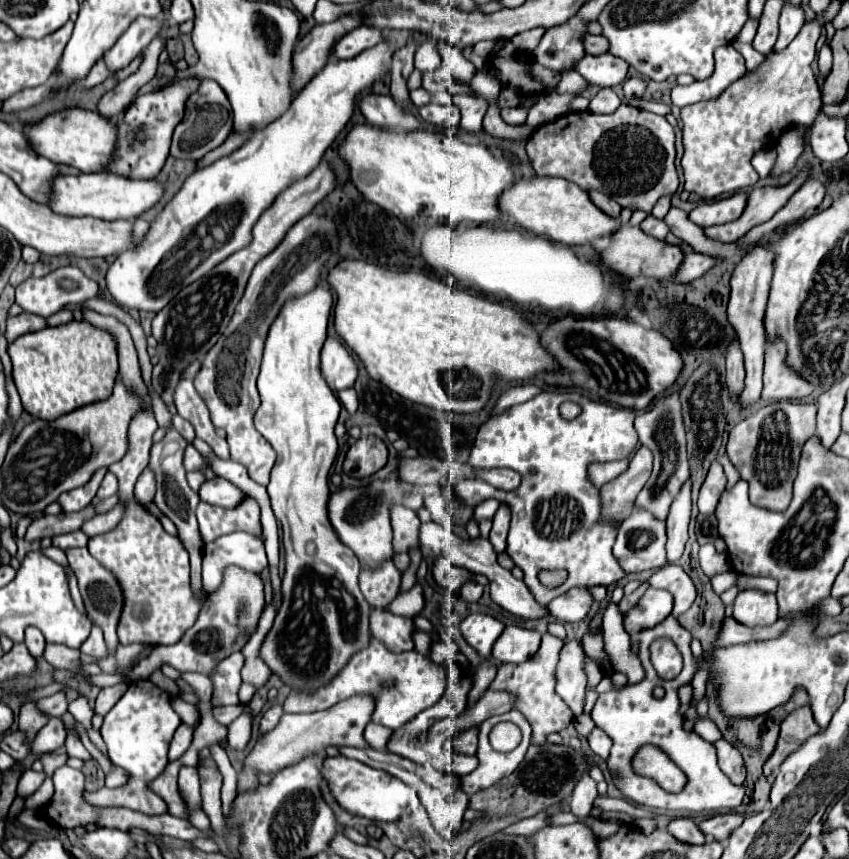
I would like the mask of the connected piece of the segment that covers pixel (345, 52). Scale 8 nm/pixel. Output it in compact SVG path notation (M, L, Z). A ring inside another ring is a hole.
M360 25L360 27L348 31L344 37L340 37L334 43L332 57L336 57L336 59L356 57L358 53L362 53L362 49L370 49L370 45L376 45L378 41L382 41L380 29L362 29L362 25Z

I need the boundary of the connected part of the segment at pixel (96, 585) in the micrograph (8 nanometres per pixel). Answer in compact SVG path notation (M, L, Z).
M82 547L82 549L66 549L66 555L68 555L68 563L70 563L70 567L72 567L72 571L74 571L76 579L78 579L78 587L80 587L82 601L84 601L84 607L88 611L88 617L102 629L108 653L114 653L118 643L120 643L118 635L116 635L116 627L118 627L118 621L120 621L120 615L122 615L122 607L124 607L122 587L120 587L116 575L110 573L104 565L100 565L88 553L86 547Z

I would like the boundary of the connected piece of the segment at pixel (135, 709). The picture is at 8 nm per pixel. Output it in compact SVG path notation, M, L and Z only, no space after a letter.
M148 679L132 681L120 701L104 717L100 735L108 747L108 757L114 765L128 773L128 783L118 789L106 789L106 795L116 795L116 805L150 807L150 813L166 813L166 803L150 789L150 783L168 765L168 745L182 719L172 709L170 695Z

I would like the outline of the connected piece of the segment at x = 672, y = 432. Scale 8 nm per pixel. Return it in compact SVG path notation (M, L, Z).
M678 393L656 399L654 405L648 411L644 411L644 413L640 413L636 417L634 427L638 431L640 443L644 447L648 447L652 451L652 455L654 455L652 475L646 481L644 489L638 493L636 507L640 511L652 513L658 521L666 521L668 511L670 511L670 503L674 501L674 497L680 493L682 485L688 479L687 440L685 427L682 425L682 413L680 413Z

